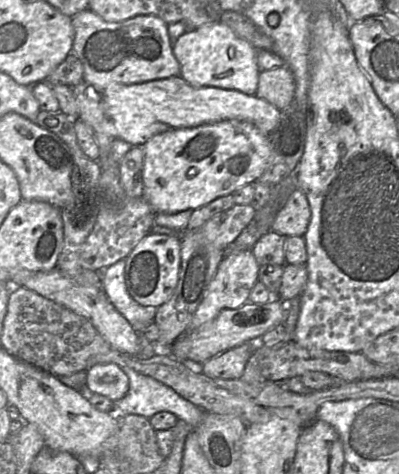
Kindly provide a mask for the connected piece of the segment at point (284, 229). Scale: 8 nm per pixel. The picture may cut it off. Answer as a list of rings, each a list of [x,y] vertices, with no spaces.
[[[297,188],[276,215],[271,230],[284,236],[303,236],[310,218],[311,210],[307,197]]]

